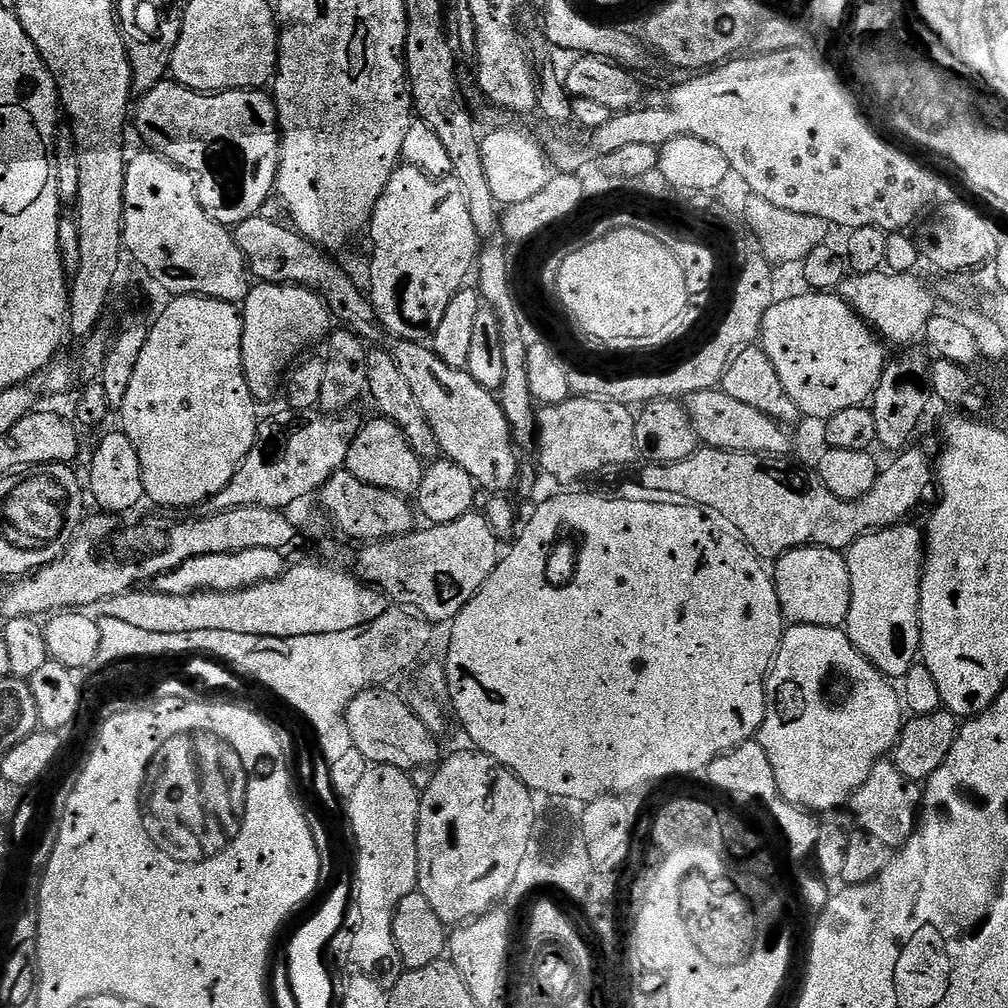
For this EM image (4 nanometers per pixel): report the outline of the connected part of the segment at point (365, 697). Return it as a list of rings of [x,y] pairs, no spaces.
[[[370,688],[360,692],[350,702],[346,719],[353,749],[361,752],[369,765],[394,766],[407,773],[415,768],[435,765],[441,759],[437,737],[419,721],[400,696],[391,696],[384,691],[388,690]]]

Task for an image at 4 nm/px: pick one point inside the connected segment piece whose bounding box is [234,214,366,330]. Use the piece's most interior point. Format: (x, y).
(276, 255)

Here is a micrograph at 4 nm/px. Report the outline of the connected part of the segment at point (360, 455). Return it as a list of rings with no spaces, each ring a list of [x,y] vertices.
[[[375,418],[368,425],[361,427],[352,440],[348,456],[344,459],[344,468],[362,482],[384,488],[386,491],[401,494],[415,493],[424,477],[421,459],[408,444],[404,433],[383,418]]]

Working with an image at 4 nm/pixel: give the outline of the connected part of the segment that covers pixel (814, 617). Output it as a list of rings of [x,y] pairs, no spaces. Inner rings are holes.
[[[809,546],[785,552],[775,561],[774,579],[780,609],[789,625],[841,627],[850,610],[850,576],[847,559],[835,548]]]

